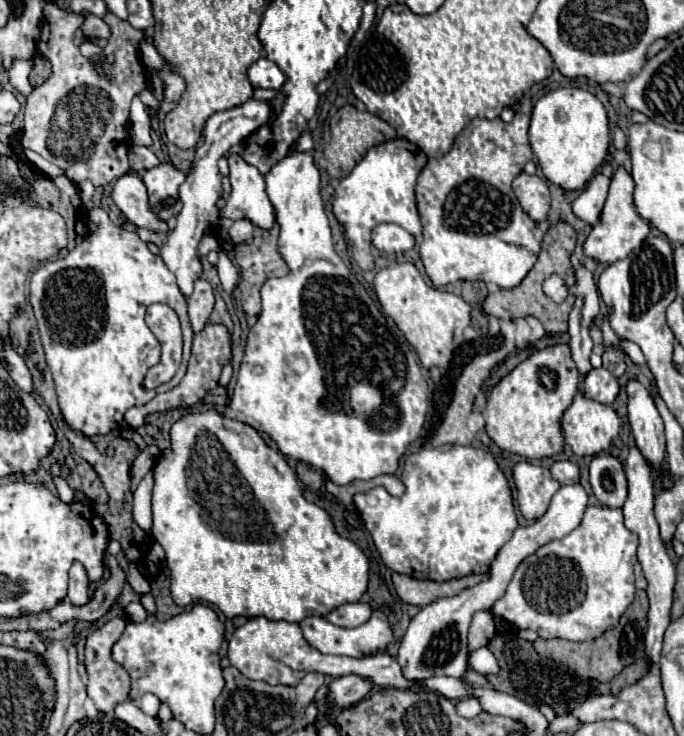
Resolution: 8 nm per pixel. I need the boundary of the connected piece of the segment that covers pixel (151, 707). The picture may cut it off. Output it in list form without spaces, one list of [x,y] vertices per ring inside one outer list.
[[[145,693],[145,695],[141,697],[141,709],[143,709],[143,713],[147,713],[147,715],[151,715],[151,717],[157,715],[159,705],[161,705],[161,701],[159,701],[153,693]]]

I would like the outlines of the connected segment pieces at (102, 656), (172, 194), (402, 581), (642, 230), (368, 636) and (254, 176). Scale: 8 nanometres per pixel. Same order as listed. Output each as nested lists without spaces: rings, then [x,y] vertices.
[[[113,619],[109,623],[105,623],[101,629],[93,631],[85,643],[85,665],[87,665],[87,675],[89,675],[89,683],[87,683],[87,695],[93,699],[95,707],[101,713],[111,713],[119,703],[129,701],[129,691],[131,691],[131,677],[129,673],[123,669],[123,665],[119,665],[117,661],[113,661],[111,657],[111,649],[113,645],[121,639],[125,631],[125,619]]]
[[[161,163],[143,175],[143,183],[149,193],[151,209],[163,219],[177,215],[183,207],[179,199],[179,185],[185,181],[185,173],[179,171],[173,163]]]
[[[393,573],[393,587],[405,603],[423,607],[423,605],[429,605],[431,601],[435,601],[437,597],[455,595],[455,593],[463,591],[465,587],[473,587],[485,579],[487,579],[487,575],[465,575],[465,577],[437,583],[437,581],[419,581],[419,579],[401,575],[401,573]]]
[[[617,167],[609,185],[609,195],[603,207],[603,221],[599,221],[599,225],[595,229],[591,229],[583,251],[587,257],[601,261],[601,263],[615,263],[623,257],[627,257],[627,253],[631,253],[635,247],[639,247],[643,243],[643,239],[649,235],[649,221],[645,221],[639,213],[637,207],[633,203],[633,177],[631,173],[627,173],[625,167]]]
[[[375,611],[373,617],[365,625],[353,627],[353,629],[337,627],[337,625],[329,623],[327,619],[323,619],[323,617],[307,617],[307,619],[303,619],[299,623],[299,627],[303,629],[305,641],[311,647],[315,647],[319,653],[325,653],[325,655],[345,655],[345,657],[355,657],[355,659],[387,647],[391,643],[391,639],[393,639],[391,627],[389,627],[389,621],[387,621],[387,615],[381,613],[381,611]]]
[[[229,155],[227,161],[231,171],[231,195],[227,205],[221,209],[221,217],[231,221],[249,219],[265,231],[273,229],[275,215],[265,191],[263,175],[255,167],[247,165],[239,155]]]

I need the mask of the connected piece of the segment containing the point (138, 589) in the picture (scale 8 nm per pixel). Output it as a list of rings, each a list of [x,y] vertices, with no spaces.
[[[131,565],[129,573],[127,573],[127,581],[129,581],[129,585],[135,589],[135,593],[139,593],[139,595],[151,593],[151,587],[149,587],[147,579],[141,575],[141,571],[137,571],[137,565]]]

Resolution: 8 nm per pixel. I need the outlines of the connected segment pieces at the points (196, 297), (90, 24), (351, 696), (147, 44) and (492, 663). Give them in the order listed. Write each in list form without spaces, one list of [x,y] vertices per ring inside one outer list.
[[[197,279],[195,281],[195,291],[189,297],[189,319],[193,325],[193,331],[201,331],[213,311],[215,305],[215,297],[213,297],[213,289],[207,281]]]
[[[87,15],[85,23],[83,23],[83,31],[87,36],[108,39],[111,35],[111,31],[106,23],[103,23],[103,19],[95,17],[95,15]]]
[[[345,675],[335,679],[329,685],[329,693],[333,695],[333,703],[337,707],[349,707],[365,699],[373,691],[373,681],[361,675]]]
[[[141,41],[139,45],[139,51],[141,51],[141,61],[145,67],[151,67],[151,69],[161,69],[161,57],[155,49],[155,45],[151,41]]]
[[[481,649],[481,653],[471,653],[469,655],[469,669],[477,671],[481,675],[497,675],[499,673],[499,663],[489,649]]]

